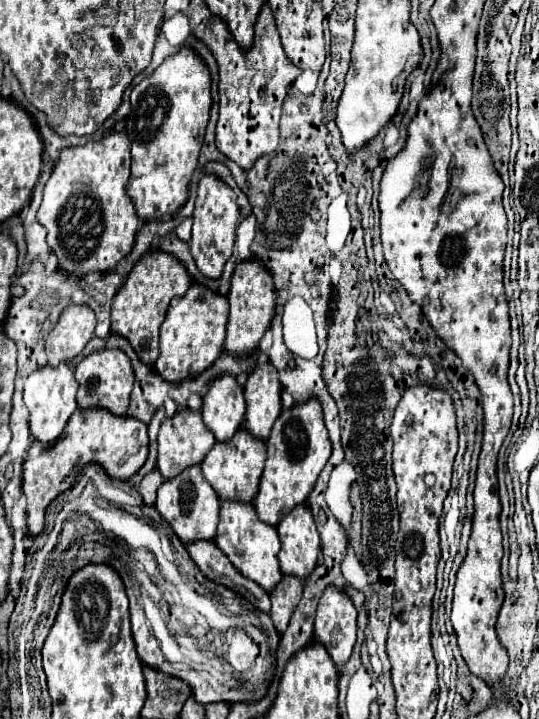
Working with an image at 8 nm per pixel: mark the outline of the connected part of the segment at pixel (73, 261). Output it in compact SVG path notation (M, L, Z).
M112 133L102 141L88 141L86 145L68 147L62 151L54 173L44 187L44 199L38 209L38 223L46 227L46 243L58 257L58 269L86 277L88 273L108 273L130 253L138 231L138 217L134 205L126 195L126 183L130 177L130 141L126 133Z

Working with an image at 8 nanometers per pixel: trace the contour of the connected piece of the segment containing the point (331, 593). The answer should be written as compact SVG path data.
M328 587L318 603L314 635L326 647L338 669L350 659L356 641L356 609L336 587Z

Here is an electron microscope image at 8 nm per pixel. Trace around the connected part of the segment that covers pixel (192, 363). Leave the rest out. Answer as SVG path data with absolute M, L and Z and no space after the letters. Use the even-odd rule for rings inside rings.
M192 285L184 297L170 301L166 319L160 327L160 357L154 371L168 383L182 383L184 379L198 377L222 353L228 321L228 299L212 293L202 285Z

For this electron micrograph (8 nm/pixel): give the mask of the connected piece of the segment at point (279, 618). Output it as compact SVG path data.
M284 575L278 587L270 593L270 601L272 601L270 617L278 633L286 631L292 611L296 609L300 597L302 597L302 581L298 577L288 577L288 575Z

